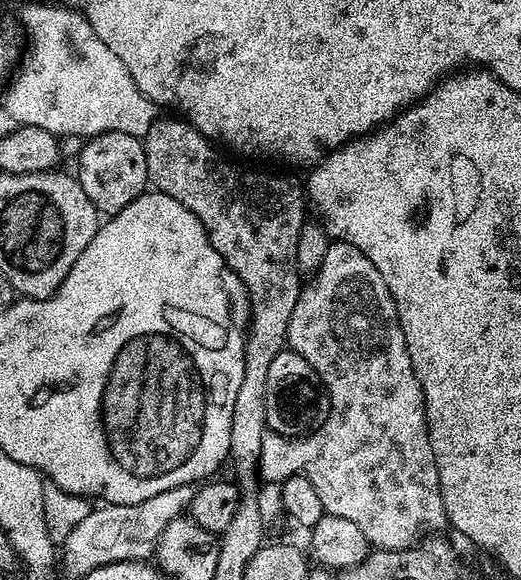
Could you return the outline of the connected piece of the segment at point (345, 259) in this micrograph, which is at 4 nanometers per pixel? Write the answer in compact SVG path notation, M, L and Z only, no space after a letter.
M331 242L327 253L324 254L323 264L312 275L309 282L303 286L300 297L296 301L296 309L292 309L286 337L289 350L300 353L300 357L304 357L304 361L308 361L308 365L312 365L312 369L316 369L316 373L322 378L322 384L326 387L327 393L330 394L330 412L328 413L328 421L324 421L320 430L314 431L311 435L304 435L300 439L290 439L286 435L267 433L258 462L259 476L265 482L267 479L274 485L282 484L289 475L308 477L308 481L312 481L312 489L316 489L316 493L320 497L320 505L325 514L344 518L345 521L352 521L352 524L360 529L370 545L383 551L403 551L405 547L413 547L423 538L424 532L422 530L425 527L438 529L441 523L445 524L447 517L442 500L442 486L426 424L426 402L422 396L420 381L416 381L416 373L412 369L412 357L408 357L408 345L404 341L404 333L400 329L394 298L390 296L388 285L384 281L384 277L380 277L376 265L372 265L372 261L368 261L368 257L364 257L364 253L353 247L351 243Z

